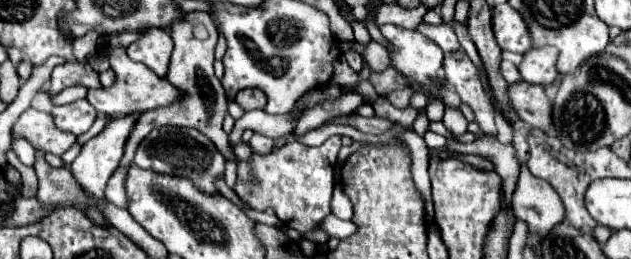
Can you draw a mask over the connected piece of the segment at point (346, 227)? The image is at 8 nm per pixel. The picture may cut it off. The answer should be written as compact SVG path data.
M330 214L326 220L324 220L324 230L330 234L330 236L334 236L334 238L338 238L338 240L344 240L344 238L348 238L356 232L356 226L352 224L352 222L344 222L344 220L340 220L340 218L336 218L334 214Z

